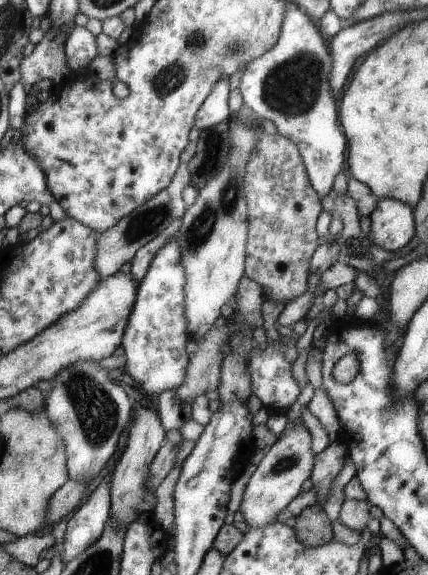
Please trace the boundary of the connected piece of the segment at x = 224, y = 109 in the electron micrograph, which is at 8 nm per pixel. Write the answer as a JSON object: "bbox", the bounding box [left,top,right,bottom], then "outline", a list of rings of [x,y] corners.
{"bbox":[193,76,230,131],"outline":[[[222,76],[213,87],[213,90],[206,96],[204,102],[195,115],[193,128],[202,131],[203,129],[215,126],[226,121],[229,118],[230,110],[228,110],[227,99],[229,93],[229,78]]]}

